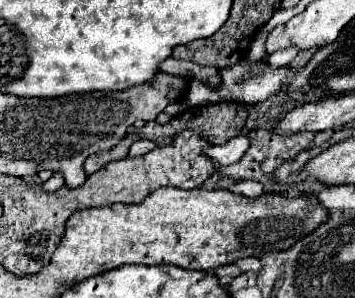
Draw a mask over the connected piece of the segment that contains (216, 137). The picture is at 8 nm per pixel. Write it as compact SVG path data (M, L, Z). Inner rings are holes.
M233 104L233 106L195 106L179 116L175 116L169 124L159 126L155 122L145 124L139 130L139 136L153 140L159 136L171 138L177 136L183 130L195 130L201 138L205 138L209 144L225 144L233 136L241 132L247 120L247 108Z

